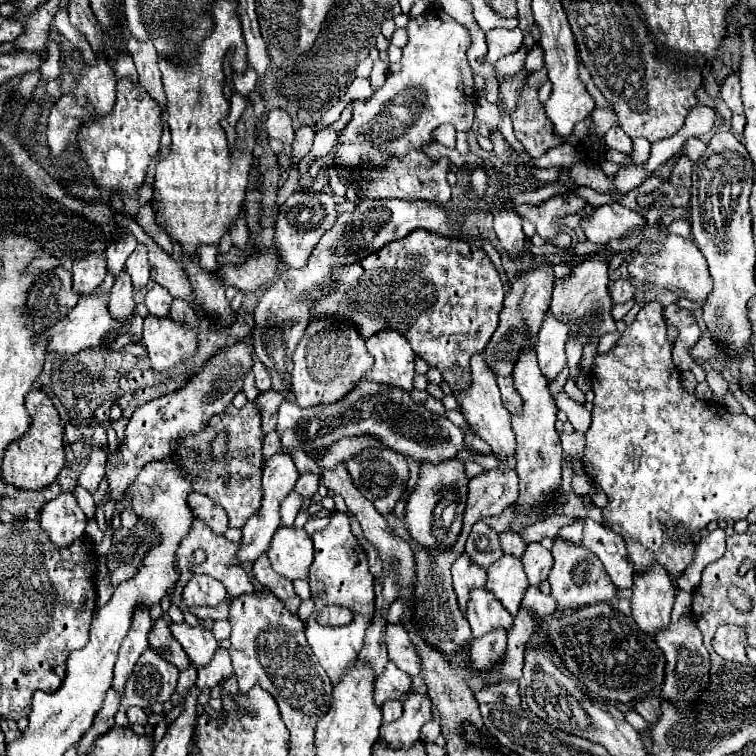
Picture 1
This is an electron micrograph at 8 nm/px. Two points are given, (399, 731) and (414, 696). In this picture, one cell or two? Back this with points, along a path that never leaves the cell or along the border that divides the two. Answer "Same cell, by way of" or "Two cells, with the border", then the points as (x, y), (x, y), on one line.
Same cell, by way of (409, 714)

